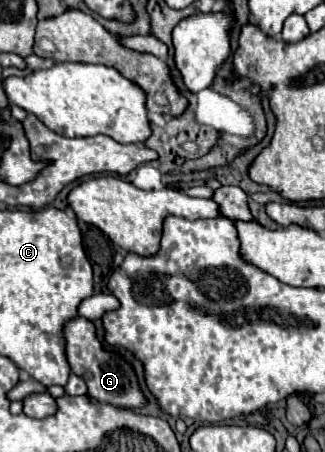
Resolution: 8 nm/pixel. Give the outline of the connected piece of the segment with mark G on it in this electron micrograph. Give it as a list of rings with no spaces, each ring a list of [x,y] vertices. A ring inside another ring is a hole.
[[[74,318],[64,326],[64,340],[66,340],[66,358],[70,370],[80,376],[88,386],[88,396],[98,402],[108,402],[120,408],[138,408],[144,404],[144,396],[138,388],[138,380],[128,364],[124,364],[118,354],[106,352],[96,338],[96,328],[86,318]]]

